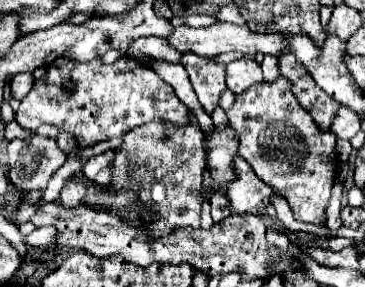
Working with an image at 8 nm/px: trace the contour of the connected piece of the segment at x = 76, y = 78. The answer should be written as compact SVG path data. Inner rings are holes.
M120 57L112 65L104 65L100 59L90 63L50 63L46 75L36 79L30 93L20 101L16 121L24 129L38 129L42 123L54 123L58 129L74 133L78 145L86 147L104 141L106 137L124 135L132 127L144 125L154 117L184 123L186 113L188 107L154 69L144 67L132 57ZM66 83L72 83L74 91L68 91Z

